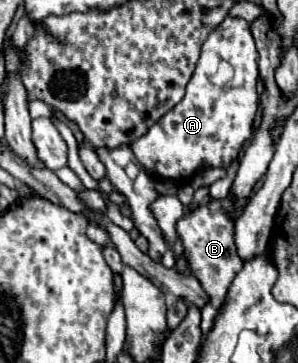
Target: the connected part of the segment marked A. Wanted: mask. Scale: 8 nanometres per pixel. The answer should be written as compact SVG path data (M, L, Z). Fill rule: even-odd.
M229 16L229 20L223 20L209 34L201 48L201 60L187 84L185 98L151 126L145 136L131 144L135 158L149 176L185 184L203 166L229 166L231 160L237 158L243 142L251 138L251 124L257 110L257 58L257 48L245 20ZM219 58L235 68L235 76L221 86L211 82Z

